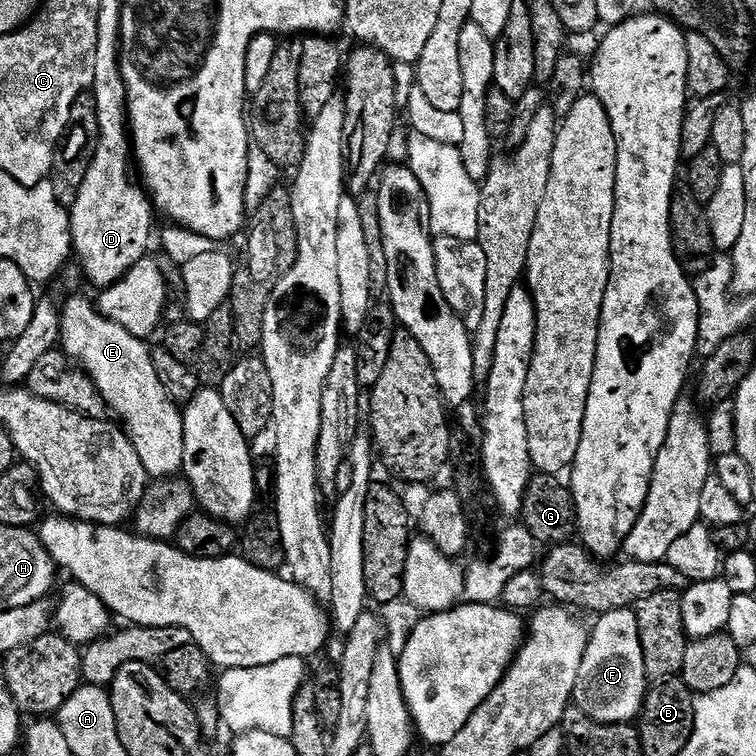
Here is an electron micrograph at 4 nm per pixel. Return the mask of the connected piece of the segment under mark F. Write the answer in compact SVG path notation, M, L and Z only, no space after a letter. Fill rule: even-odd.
M629 607L610 610L608 613L601 615L596 622L596 625L591 625L588 634L588 645L586 646L586 654L582 658L582 666L578 666L578 682L574 686L574 694L572 695L575 707L580 708L586 714L590 714L590 718L594 718L603 724L632 724L644 710L644 698L648 695L648 689L650 687L650 677L646 670L646 658L642 654L642 638L638 634L638 618L636 617L635 611Z

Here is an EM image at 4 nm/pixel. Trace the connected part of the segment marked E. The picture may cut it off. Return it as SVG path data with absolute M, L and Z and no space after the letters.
M72 296L60 310L59 347L96 383L107 411L118 418L149 477L175 477L184 466L184 413L162 386L143 339L103 315L92 300Z

